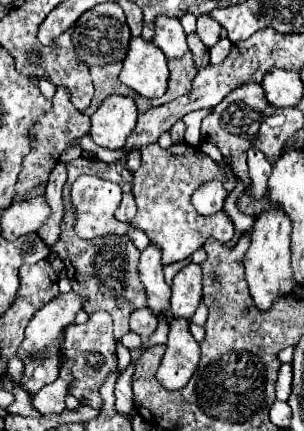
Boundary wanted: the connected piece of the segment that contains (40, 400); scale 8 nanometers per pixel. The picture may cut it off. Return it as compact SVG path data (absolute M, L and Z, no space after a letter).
M64 358L62 360L62 366L60 366L60 374L58 378L44 386L36 396L34 396L34 406L36 410L40 410L42 414L62 414L66 410L66 396L70 394L70 386L74 382L74 376L72 376L72 368L74 368L76 362L72 362L70 358Z

